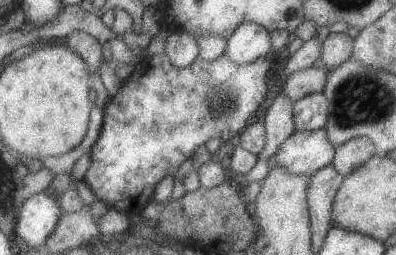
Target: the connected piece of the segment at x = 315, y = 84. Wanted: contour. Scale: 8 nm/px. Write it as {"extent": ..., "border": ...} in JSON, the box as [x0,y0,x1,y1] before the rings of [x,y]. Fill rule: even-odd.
{"extent":[279,66,328,103],"border":[[[316,66],[293,72],[279,88],[293,103],[313,93],[323,93],[328,68]]]}

